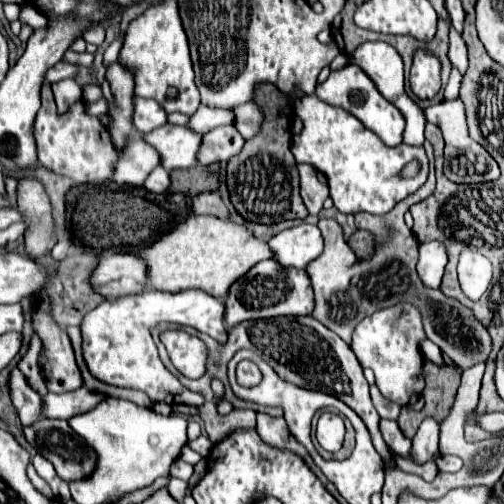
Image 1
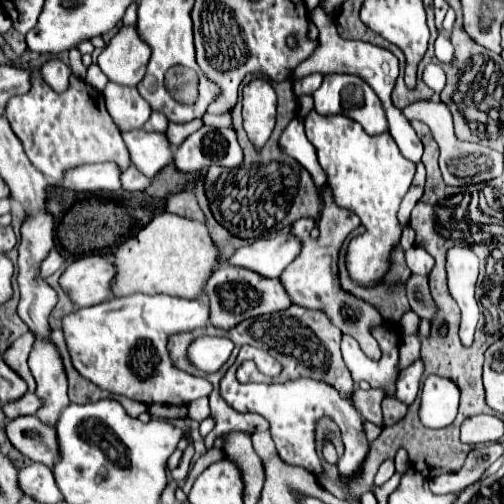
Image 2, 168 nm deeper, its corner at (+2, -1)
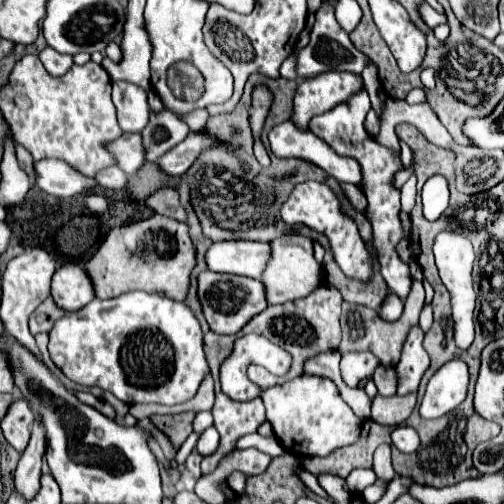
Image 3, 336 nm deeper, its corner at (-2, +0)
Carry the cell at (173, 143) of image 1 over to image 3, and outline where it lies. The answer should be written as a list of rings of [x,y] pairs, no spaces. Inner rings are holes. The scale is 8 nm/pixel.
[[[122,133],[120,139],[108,143],[108,151],[116,159],[116,167],[120,167],[126,175],[134,175],[144,163],[140,133]]]

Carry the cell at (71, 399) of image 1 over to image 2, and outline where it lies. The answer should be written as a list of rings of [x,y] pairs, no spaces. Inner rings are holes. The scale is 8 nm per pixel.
[[[28,392],[20,400],[4,404],[4,414],[6,414],[8,420],[12,420],[16,416],[32,416],[32,414],[38,412],[38,408],[40,408],[40,398],[36,394]]]

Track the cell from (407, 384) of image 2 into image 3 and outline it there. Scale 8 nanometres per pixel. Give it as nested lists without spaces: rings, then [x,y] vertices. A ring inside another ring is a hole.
[[[414,325],[408,331],[400,361],[394,367],[396,377],[398,377],[398,387],[396,387],[398,395],[406,395],[406,393],[416,391],[422,375],[430,367],[430,357],[426,353],[426,349],[422,347],[422,339],[424,339],[424,331],[420,329],[420,325]]]

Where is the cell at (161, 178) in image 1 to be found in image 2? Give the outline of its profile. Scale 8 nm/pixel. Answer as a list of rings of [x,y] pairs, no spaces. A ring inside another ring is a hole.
[[[130,164],[122,172],[122,188],[128,192],[144,192],[144,188],[148,188],[150,182],[152,182],[152,178],[144,176],[134,164]]]

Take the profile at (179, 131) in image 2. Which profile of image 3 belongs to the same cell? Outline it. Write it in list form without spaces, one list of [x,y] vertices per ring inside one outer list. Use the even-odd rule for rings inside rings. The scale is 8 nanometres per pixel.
[[[168,109],[160,113],[150,111],[150,121],[140,133],[144,137],[146,161],[154,163],[158,157],[168,153],[178,143],[182,143],[188,133],[190,133],[188,125],[184,125],[176,113]]]

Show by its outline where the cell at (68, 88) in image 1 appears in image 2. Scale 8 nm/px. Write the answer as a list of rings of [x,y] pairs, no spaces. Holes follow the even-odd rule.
[[[50,60],[42,66],[42,78],[46,80],[46,84],[54,90],[54,92],[66,92],[70,86],[70,66],[66,66],[60,60]]]

